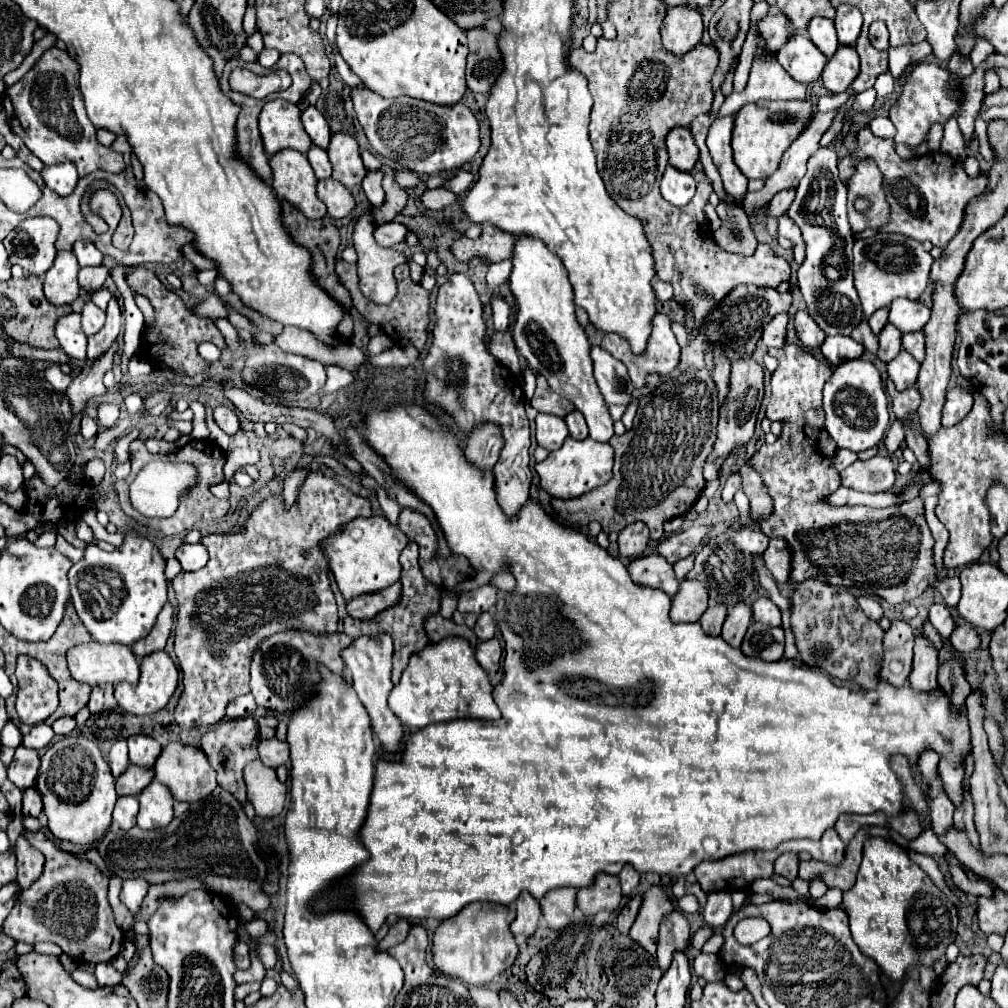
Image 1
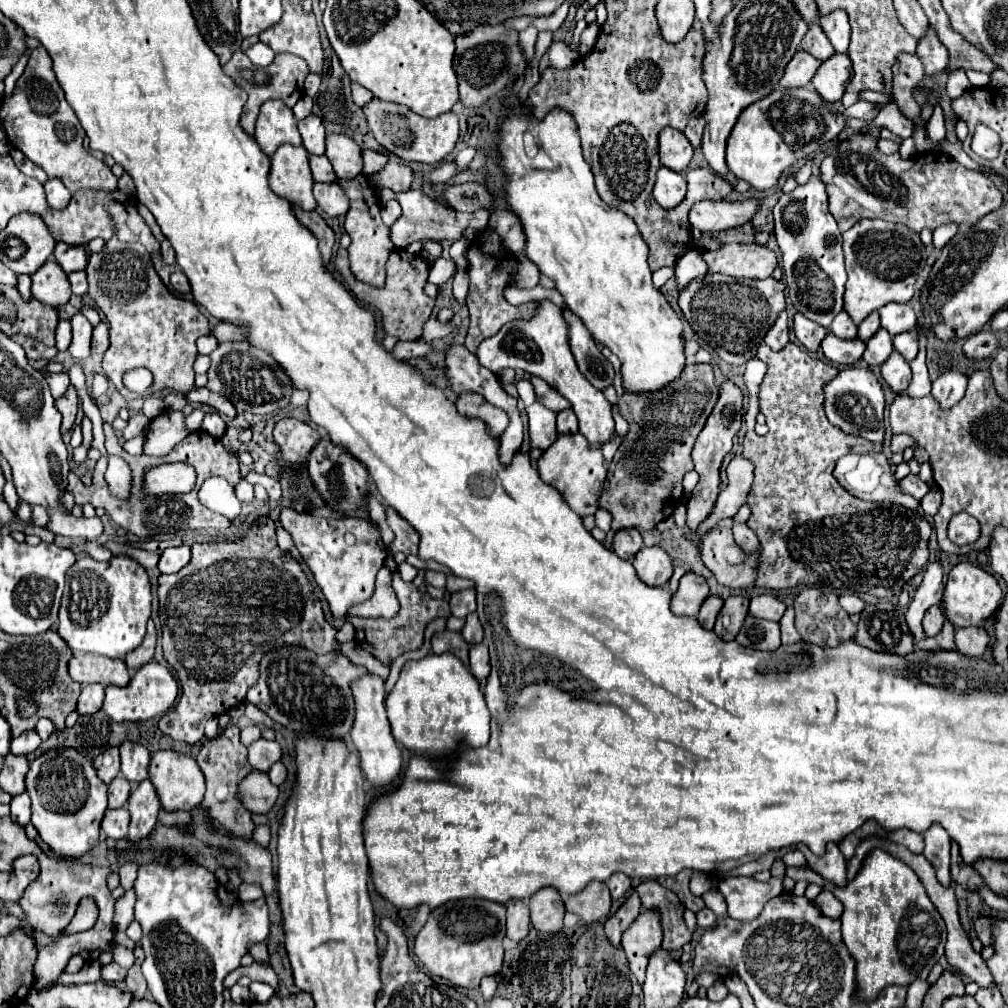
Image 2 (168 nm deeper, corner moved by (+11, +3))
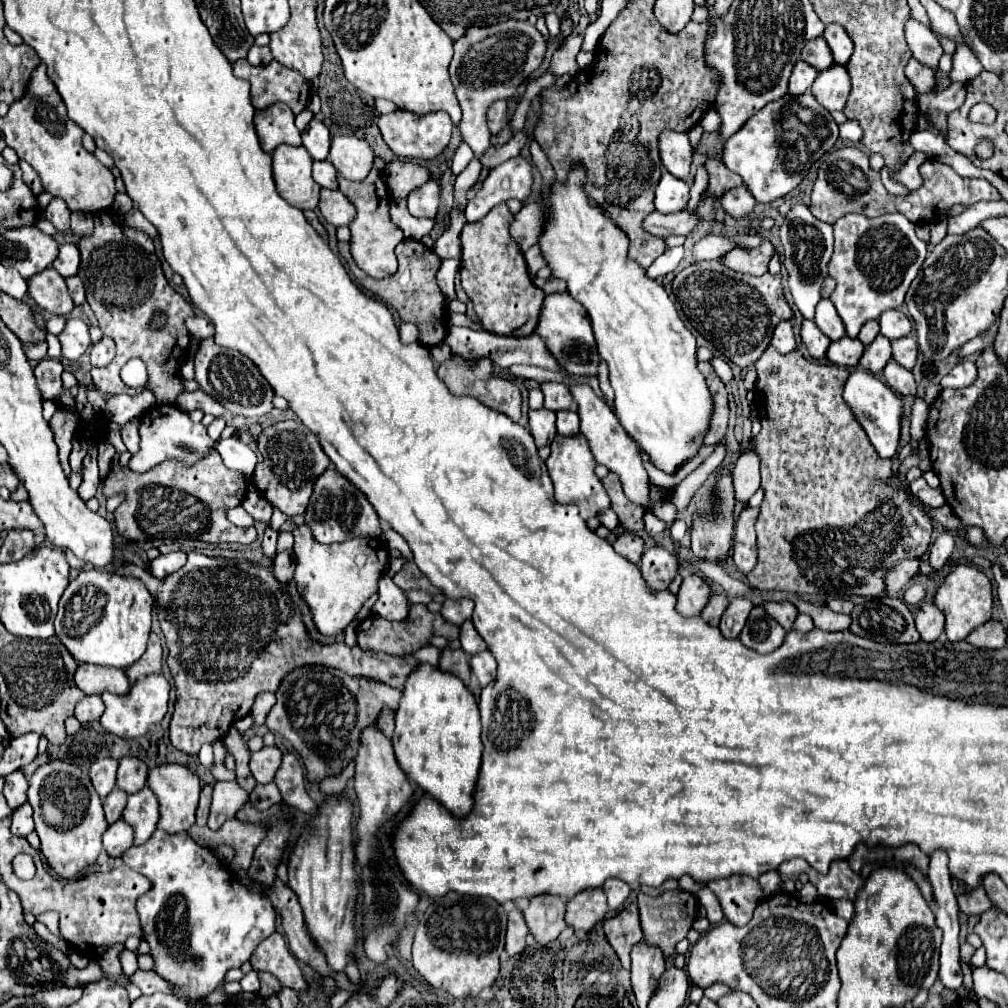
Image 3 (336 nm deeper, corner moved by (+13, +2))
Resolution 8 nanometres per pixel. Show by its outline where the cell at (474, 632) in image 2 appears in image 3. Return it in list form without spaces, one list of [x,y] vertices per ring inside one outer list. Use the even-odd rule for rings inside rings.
[[[466,620],[462,626],[460,626],[460,642],[462,642],[462,650],[466,654],[478,654],[482,650],[486,650],[486,642],[480,638],[480,634],[476,632],[472,620]]]

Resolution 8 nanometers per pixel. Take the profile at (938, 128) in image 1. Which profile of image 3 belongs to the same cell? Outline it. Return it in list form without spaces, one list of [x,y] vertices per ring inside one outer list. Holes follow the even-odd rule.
[[[952,82],[948,88],[940,90],[940,92],[928,92],[928,94],[918,94],[916,96],[916,104],[918,110],[930,112],[930,110],[940,110],[940,112],[952,112],[956,110],[966,96],[966,88],[962,82]]]

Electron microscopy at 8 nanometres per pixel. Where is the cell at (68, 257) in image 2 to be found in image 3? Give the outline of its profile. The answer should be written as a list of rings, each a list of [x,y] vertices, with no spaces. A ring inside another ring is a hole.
[[[62,244],[60,254],[54,260],[52,268],[56,268],[62,278],[70,278],[70,276],[74,276],[78,272],[78,266],[80,266],[80,250],[78,250],[78,246]]]

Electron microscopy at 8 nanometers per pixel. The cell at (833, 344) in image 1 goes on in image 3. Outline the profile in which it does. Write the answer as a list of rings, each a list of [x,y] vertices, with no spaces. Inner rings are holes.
[[[840,338],[836,342],[830,342],[828,346],[828,352],[826,352],[826,358],[832,362],[832,364],[838,364],[838,366],[856,366],[860,356],[864,352],[864,346],[858,338]]]

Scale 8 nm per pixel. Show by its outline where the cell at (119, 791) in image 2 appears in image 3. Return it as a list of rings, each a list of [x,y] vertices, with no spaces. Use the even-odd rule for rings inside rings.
[[[114,788],[106,798],[104,798],[104,812],[106,812],[106,820],[108,824],[116,822],[118,818],[122,818],[122,810],[126,806],[126,798],[128,794],[120,788]]]

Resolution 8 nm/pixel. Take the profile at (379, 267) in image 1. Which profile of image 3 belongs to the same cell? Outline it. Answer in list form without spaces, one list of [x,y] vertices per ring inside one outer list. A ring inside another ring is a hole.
[[[372,168],[372,172],[360,182],[350,182],[344,178],[338,178],[340,192],[356,206],[356,212],[358,212],[356,218],[348,226],[352,232],[352,240],[350,240],[352,258],[358,264],[358,268],[364,270],[372,278],[388,278],[396,272],[398,264],[396,264],[394,248],[404,240],[404,234],[390,222],[388,188],[386,188],[386,182],[382,176],[384,174],[380,170]]]

